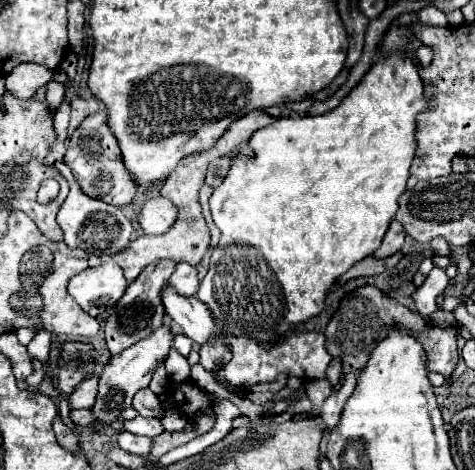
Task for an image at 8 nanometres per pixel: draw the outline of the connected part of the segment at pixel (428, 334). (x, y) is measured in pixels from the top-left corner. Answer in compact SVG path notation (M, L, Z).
M427 324L427 328L423 332L413 334L413 338L417 338L423 344L423 350L427 354L427 370L439 372L449 380L459 362L457 328L439 328Z

